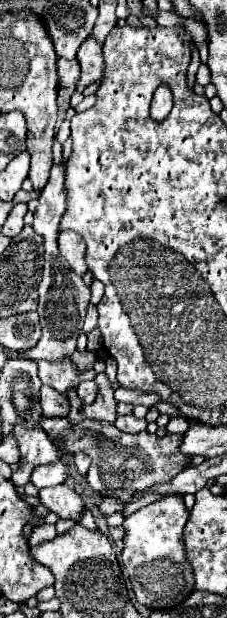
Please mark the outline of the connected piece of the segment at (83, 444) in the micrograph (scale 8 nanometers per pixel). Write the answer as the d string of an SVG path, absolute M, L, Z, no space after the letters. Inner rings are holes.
M42 418L40 426L50 436L64 436L68 454L84 452L90 456L92 463L86 475L89 477L87 481L90 488L102 498L120 498L120 502L128 502L132 494L168 482L182 468L188 468L192 460L192 456L180 452L182 434L166 434L164 438L158 438L150 432L124 434L112 424L100 424L90 419L72 428L68 418Z

